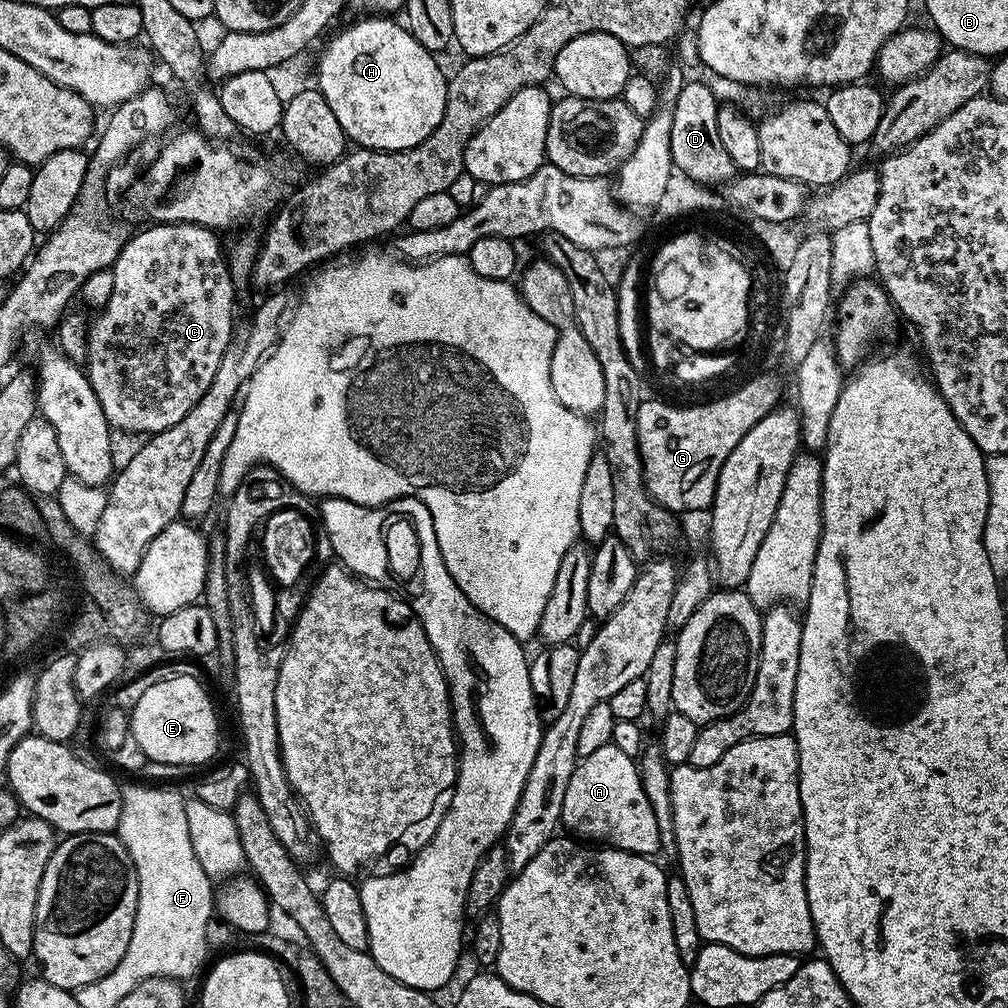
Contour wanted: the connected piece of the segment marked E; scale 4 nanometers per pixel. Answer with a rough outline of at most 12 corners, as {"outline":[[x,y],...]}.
{"outline":[[171,676],[131,705],[152,764],[204,764],[220,724],[196,676]]}

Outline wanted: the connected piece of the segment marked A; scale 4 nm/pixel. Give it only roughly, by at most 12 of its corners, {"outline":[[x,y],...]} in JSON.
{"outline":[[611,743],[577,763],[563,827],[647,857],[661,849],[637,761]]}

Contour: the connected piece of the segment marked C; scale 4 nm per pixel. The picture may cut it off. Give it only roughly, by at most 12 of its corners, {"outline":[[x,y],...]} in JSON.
{"outline":[[215,231],[129,235],[86,375],[109,428],[155,434],[234,335]]}

